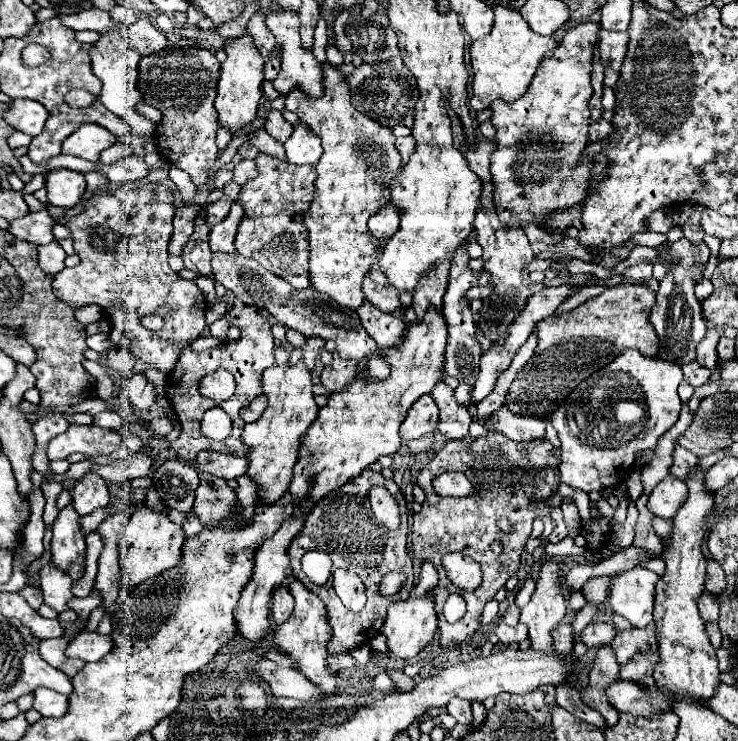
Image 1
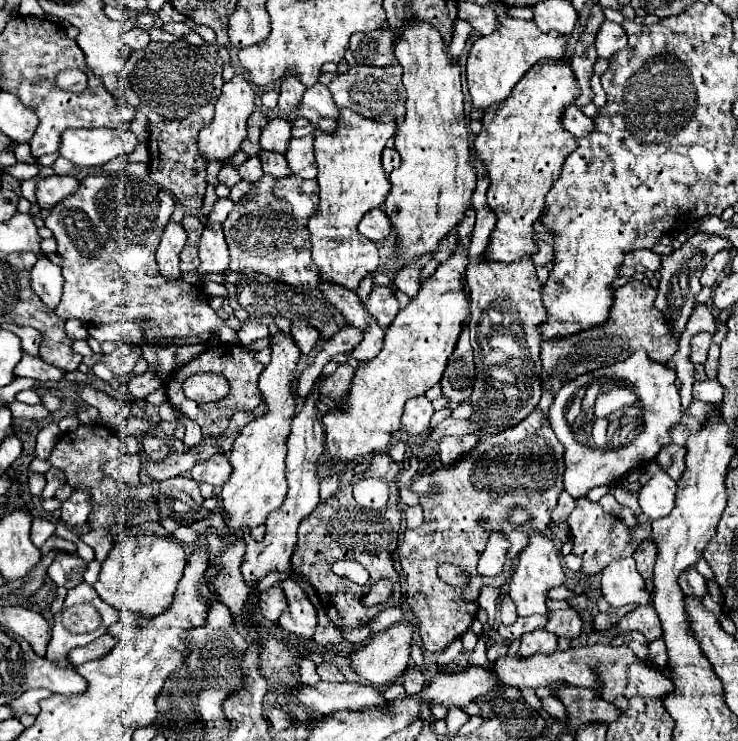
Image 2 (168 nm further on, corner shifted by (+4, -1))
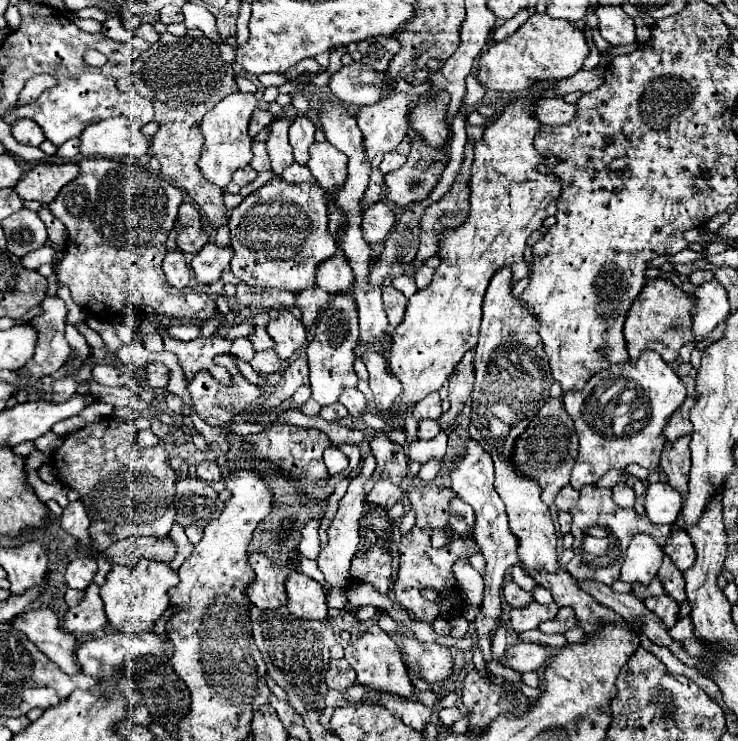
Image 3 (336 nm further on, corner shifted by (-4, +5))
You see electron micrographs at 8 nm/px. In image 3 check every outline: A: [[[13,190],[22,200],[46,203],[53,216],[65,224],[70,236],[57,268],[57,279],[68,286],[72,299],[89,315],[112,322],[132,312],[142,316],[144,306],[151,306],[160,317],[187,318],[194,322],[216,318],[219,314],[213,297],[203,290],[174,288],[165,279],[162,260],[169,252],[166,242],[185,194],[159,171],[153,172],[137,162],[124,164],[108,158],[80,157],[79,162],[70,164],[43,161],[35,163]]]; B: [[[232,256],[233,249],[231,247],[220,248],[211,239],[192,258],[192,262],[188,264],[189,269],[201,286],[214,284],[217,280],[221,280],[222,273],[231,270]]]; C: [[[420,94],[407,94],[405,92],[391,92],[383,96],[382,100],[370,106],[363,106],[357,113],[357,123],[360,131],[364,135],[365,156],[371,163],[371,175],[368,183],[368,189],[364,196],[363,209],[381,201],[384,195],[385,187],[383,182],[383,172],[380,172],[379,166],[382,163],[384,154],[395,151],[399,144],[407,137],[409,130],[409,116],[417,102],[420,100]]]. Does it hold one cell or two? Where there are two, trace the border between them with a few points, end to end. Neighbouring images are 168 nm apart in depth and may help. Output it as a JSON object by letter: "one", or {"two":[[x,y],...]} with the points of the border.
{"A":{"two":[[77,163],[79,172],[57,193],[49,204]]},"B":"one","C":"one"}

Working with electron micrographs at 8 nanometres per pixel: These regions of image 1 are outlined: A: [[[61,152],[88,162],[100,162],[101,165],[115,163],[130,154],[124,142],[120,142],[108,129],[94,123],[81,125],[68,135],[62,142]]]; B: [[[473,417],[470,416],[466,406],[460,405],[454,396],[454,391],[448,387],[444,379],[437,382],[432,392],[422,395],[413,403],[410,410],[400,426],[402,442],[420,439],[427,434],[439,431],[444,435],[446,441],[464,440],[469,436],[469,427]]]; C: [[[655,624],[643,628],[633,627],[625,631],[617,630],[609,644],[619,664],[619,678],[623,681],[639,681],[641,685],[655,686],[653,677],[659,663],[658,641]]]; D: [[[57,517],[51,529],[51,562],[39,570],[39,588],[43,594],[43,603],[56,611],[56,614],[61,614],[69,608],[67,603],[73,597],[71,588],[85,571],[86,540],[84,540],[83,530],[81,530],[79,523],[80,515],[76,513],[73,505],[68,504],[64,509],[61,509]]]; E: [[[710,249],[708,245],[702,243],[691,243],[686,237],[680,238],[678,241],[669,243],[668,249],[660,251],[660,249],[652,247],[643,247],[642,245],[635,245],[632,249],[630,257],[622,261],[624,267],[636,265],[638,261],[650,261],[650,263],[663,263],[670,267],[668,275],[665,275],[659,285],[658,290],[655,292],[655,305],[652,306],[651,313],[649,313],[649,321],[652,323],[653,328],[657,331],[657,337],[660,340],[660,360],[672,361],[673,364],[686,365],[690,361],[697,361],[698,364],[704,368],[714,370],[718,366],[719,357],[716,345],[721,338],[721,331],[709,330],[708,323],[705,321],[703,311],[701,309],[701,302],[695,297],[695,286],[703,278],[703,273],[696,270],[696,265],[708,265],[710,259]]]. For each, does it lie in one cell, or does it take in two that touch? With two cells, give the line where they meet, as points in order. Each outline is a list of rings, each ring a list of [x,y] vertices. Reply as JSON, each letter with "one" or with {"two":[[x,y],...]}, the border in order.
{"A":{"two":[[119,140],[106,148],[99,155],[98,161]]},"B":{"two":[[430,394],[438,410],[437,430]]},"C":{"two":[[656,652],[652,650],[639,651],[620,667]]},"D":{"two":[[50,562],[55,563],[76,580]]},"E":{"two":[[709,330],[695,347],[695,359]]}}

